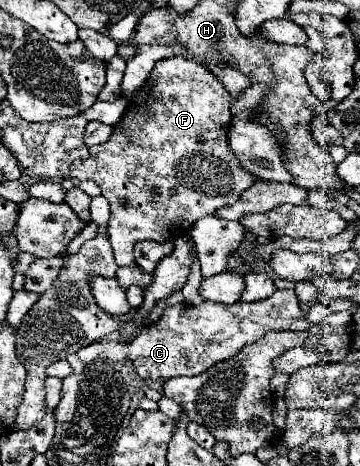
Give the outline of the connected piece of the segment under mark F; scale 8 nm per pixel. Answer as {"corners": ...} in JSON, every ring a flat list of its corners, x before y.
{"corners":[[173,56,155,62,151,76,129,100,129,108,123,118,113,126,113,134,105,144,91,146,87,160,75,160,71,164,71,178,93,180,101,186,103,196,109,200,111,218,107,224,107,236,119,266,133,266,133,246,139,240,175,240,191,230,191,226,203,216,215,216,219,208,237,202,239,194,247,190,255,178,247,174,227,150,227,130,231,122,231,96,217,76,195,62,193,58]]}

